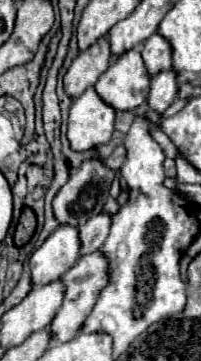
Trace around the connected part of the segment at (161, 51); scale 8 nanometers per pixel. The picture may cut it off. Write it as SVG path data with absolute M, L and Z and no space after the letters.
M154 32L142 46L140 46L142 58L146 62L146 68L150 74L158 74L172 68L172 46L170 42Z

